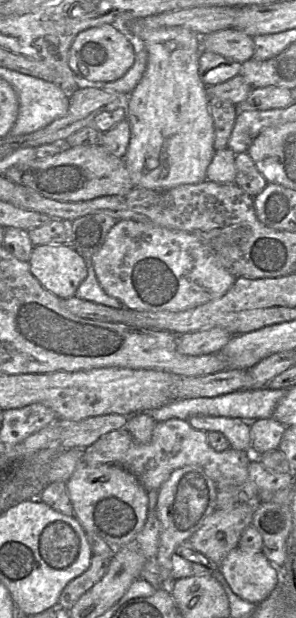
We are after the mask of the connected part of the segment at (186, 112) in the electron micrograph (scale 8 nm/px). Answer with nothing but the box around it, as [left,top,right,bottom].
[110,21,215,190]

